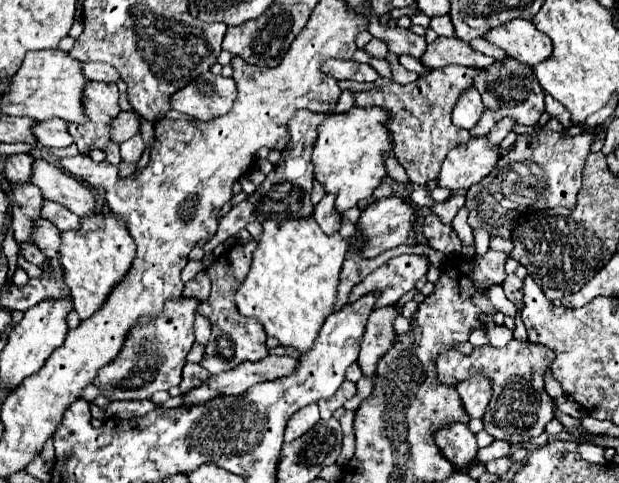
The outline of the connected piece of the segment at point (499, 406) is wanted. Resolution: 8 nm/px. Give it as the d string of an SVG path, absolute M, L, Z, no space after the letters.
M511 340L505 348L495 348L491 344L475 348L469 356L457 350L443 352L437 358L437 372L443 384L457 384L467 380L469 376L489 376L493 380L493 396L483 416L485 432L489 432L497 440L505 440L511 444L525 440L509 440L509 438L535 438L543 434L545 424L553 420L555 402L545 392L543 374L547 366L553 362L553 352L549 348L541 348L541 344L529 344Z

